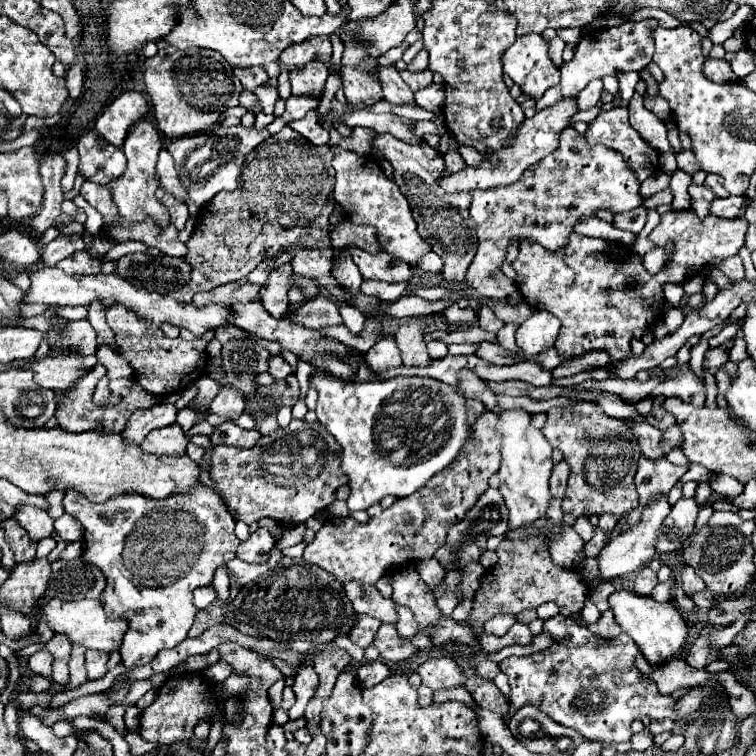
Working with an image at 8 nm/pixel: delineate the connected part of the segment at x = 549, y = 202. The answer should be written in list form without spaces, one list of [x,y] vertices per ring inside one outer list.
[[[571,126],[561,132],[559,148],[529,166],[515,184],[471,194],[473,202],[469,212],[477,224],[479,248],[465,282],[479,296],[493,300],[505,300],[515,292],[515,284],[501,272],[501,264],[513,238],[531,240],[549,252],[557,252],[565,248],[581,218],[593,216],[597,210],[621,214],[643,202],[639,196],[639,182],[625,166],[623,156],[607,146],[591,146],[585,142],[585,136]]]

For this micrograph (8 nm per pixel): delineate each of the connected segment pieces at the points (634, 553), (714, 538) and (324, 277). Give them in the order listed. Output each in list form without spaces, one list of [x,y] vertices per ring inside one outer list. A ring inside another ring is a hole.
[[[661,496],[655,504],[647,506],[643,510],[643,516],[641,516],[641,522],[627,530],[631,532],[629,534],[621,534],[621,536],[615,536],[611,538],[611,542],[601,550],[601,554],[597,556],[597,562],[599,562],[599,572],[601,572],[601,578],[603,580],[611,580],[611,578],[617,578],[617,576],[625,576],[625,574],[631,574],[631,572],[637,572],[641,568],[645,568],[651,558],[655,556],[655,542],[659,538],[659,530],[661,530],[661,524],[665,520],[665,516],[669,514],[671,506],[667,504],[667,498]]]
[[[713,512],[707,526],[703,526],[685,550],[685,564],[693,566],[695,572],[703,578],[707,590],[717,596],[731,596],[755,576],[755,548],[751,546],[751,532],[755,528],[753,520],[741,520],[733,512]]]
[[[283,128],[269,140],[259,144],[245,160],[239,176],[239,186],[233,192],[217,194],[211,204],[199,210],[195,230],[187,242],[187,260],[193,268],[193,280],[167,296],[177,302],[191,302],[193,294],[211,290],[215,286],[245,278],[255,266],[277,252],[293,254],[293,270],[307,278],[315,278],[335,300],[349,300],[367,316],[377,312],[379,300],[373,296],[357,294],[349,298],[331,278],[333,248],[329,242],[329,216],[335,208],[333,198],[333,168],[329,146],[311,148],[309,140],[297,136],[293,128]],[[277,140],[289,140],[277,148]]]

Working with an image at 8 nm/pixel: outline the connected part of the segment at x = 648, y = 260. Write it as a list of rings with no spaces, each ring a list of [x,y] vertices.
[[[659,246],[653,248],[651,252],[647,252],[647,254],[643,256],[643,264],[649,272],[657,272],[657,270],[665,264],[665,250],[659,248]]]

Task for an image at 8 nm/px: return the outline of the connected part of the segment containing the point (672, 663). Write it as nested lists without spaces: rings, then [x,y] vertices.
[[[639,654],[635,664],[643,674],[647,674],[651,680],[655,680],[661,694],[673,694],[675,690],[685,688],[685,686],[721,686],[715,674],[711,674],[707,670],[695,670],[677,658],[667,660],[663,666],[653,668]]]

